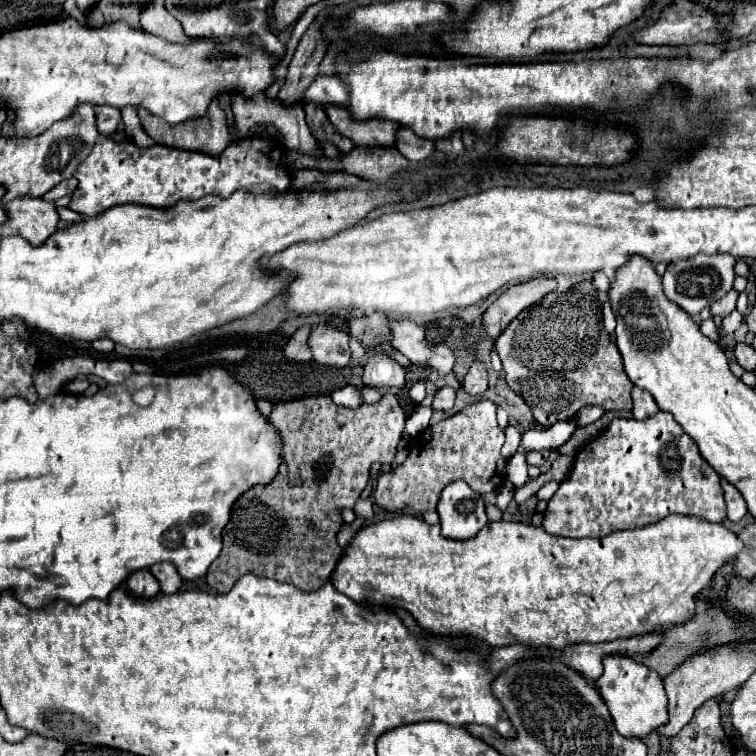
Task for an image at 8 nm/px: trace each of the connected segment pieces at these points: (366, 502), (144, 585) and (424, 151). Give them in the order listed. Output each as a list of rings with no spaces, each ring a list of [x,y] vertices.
[[[359,498],[355,502],[353,510],[355,510],[357,516],[363,516],[365,520],[371,520],[373,518],[373,502],[371,502],[371,498]]]
[[[139,570],[139,572],[133,572],[129,578],[127,578],[127,590],[135,596],[143,596],[143,598],[151,598],[151,596],[157,596],[159,594],[159,582],[155,580],[155,576],[151,576],[149,570]]]
[[[399,126],[397,130],[397,150],[411,162],[421,162],[425,158],[429,158],[435,150],[435,142],[415,136],[415,132],[411,132],[411,128],[403,128]]]

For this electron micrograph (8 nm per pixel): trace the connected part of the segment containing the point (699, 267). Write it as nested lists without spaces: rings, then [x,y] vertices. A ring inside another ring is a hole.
[[[713,254],[713,256],[693,256],[687,260],[675,260],[667,266],[663,274],[663,290],[665,296],[675,302],[677,306],[683,306],[683,310],[689,316],[699,316],[699,312],[709,306],[713,300],[719,300],[725,296],[735,280],[735,258],[727,254]]]

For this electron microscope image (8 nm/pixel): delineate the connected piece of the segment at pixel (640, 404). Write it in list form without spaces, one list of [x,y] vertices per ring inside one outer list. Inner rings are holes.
[[[635,386],[633,388],[633,418],[645,420],[657,412],[659,412],[659,406],[655,404],[653,396],[647,390]]]

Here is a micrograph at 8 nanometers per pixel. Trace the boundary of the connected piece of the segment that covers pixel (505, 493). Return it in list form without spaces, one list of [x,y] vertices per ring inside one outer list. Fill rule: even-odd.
[[[509,482],[497,490],[497,506],[499,506],[501,510],[505,510],[507,504],[513,500],[513,492],[515,492],[515,486],[509,484]]]

